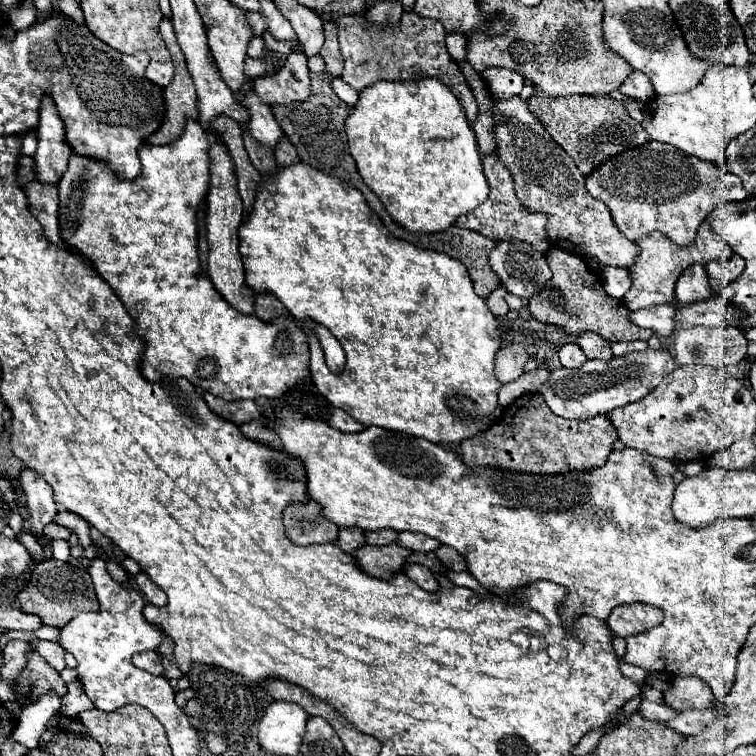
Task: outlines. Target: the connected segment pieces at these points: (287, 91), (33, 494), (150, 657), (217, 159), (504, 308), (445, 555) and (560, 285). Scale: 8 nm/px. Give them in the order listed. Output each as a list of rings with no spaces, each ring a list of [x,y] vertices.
[[[298,51],[290,53],[284,69],[276,75],[256,79],[254,89],[266,105],[288,105],[304,101],[310,95],[310,69],[306,65],[306,55]]]
[[[28,469],[22,471],[20,485],[26,495],[26,507],[30,513],[28,519],[22,521],[22,531],[40,537],[42,529],[54,519],[58,511],[52,499],[52,489],[46,481],[42,481],[42,477],[38,477],[34,471]]]
[[[144,651],[144,653],[138,653],[132,657],[132,663],[144,671],[150,671],[154,675],[164,675],[164,669],[162,669],[162,663],[158,659],[158,655],[154,651]]]
[[[218,141],[210,149],[210,191],[208,191],[208,243],[210,243],[210,257],[208,257],[208,277],[218,289],[218,293],[242,315],[254,315],[254,291],[244,283],[244,267],[238,253],[238,227],[242,223],[242,199],[236,187],[236,173],[234,163],[229,156],[228,149],[222,141]]]
[[[498,287],[496,291],[492,291],[490,293],[490,297],[486,299],[486,303],[488,303],[488,307],[490,307],[490,311],[498,317],[498,319],[502,319],[502,317],[506,317],[508,315],[508,305],[506,305],[506,301],[504,301],[504,293],[506,293],[506,289],[504,287]]]
[[[442,545],[438,551],[436,551],[438,559],[452,571],[466,571],[466,561],[464,557],[454,549],[454,547],[446,547]]]
[[[550,249],[548,265],[552,269],[552,279],[546,283],[546,289],[534,295],[528,303],[530,315],[536,321],[546,323],[546,325],[556,325],[566,335],[580,335],[584,331],[592,331],[604,337],[608,343],[634,341],[634,339],[648,341],[654,335],[648,329],[638,329],[630,325],[628,321],[630,309],[626,309],[624,301],[614,301],[612,297],[606,297],[600,275],[590,273],[590,269],[586,269],[586,263],[580,257],[566,253],[562,249]]]

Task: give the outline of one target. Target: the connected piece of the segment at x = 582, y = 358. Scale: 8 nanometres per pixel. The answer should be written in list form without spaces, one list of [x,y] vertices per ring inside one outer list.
[[[576,343],[562,345],[558,355],[560,355],[562,367],[568,367],[568,369],[578,369],[578,367],[582,367],[586,363],[586,355],[582,353],[582,349],[578,349]]]

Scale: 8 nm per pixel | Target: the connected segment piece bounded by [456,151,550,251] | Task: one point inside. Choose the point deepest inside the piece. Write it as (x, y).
(502, 217)

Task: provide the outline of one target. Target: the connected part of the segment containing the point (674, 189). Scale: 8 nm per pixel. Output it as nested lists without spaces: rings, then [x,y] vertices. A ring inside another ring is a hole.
[[[650,141],[640,149],[628,149],[608,159],[600,169],[586,177],[588,193],[602,201],[614,219],[614,225],[630,241],[640,241],[658,231],[678,247],[694,243],[704,217],[722,201],[742,201],[748,197],[738,175],[720,173],[716,165],[698,161],[674,149],[674,145]]]

